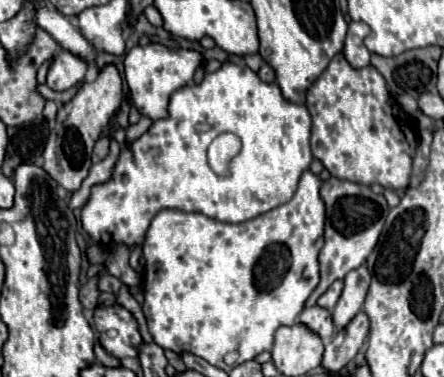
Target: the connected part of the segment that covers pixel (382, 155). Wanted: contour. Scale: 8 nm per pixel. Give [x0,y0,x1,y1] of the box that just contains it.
[307,54,417,190]

